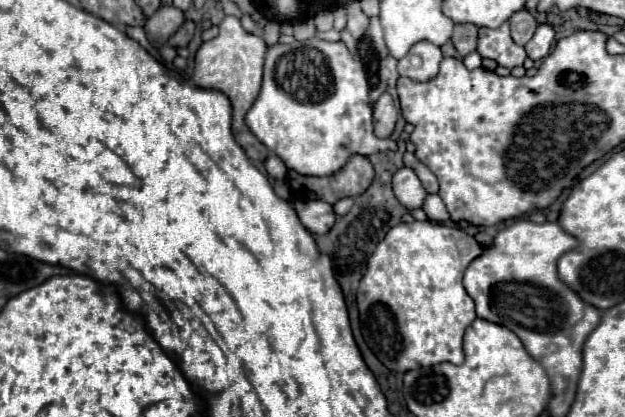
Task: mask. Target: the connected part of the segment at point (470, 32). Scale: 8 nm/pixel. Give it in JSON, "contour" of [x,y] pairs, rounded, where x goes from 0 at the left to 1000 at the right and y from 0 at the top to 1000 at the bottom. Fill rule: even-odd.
{"contour":[[[728,58],[725,106],[738,139],[763,115],[763,72],[766,67],[760,58]]]}

